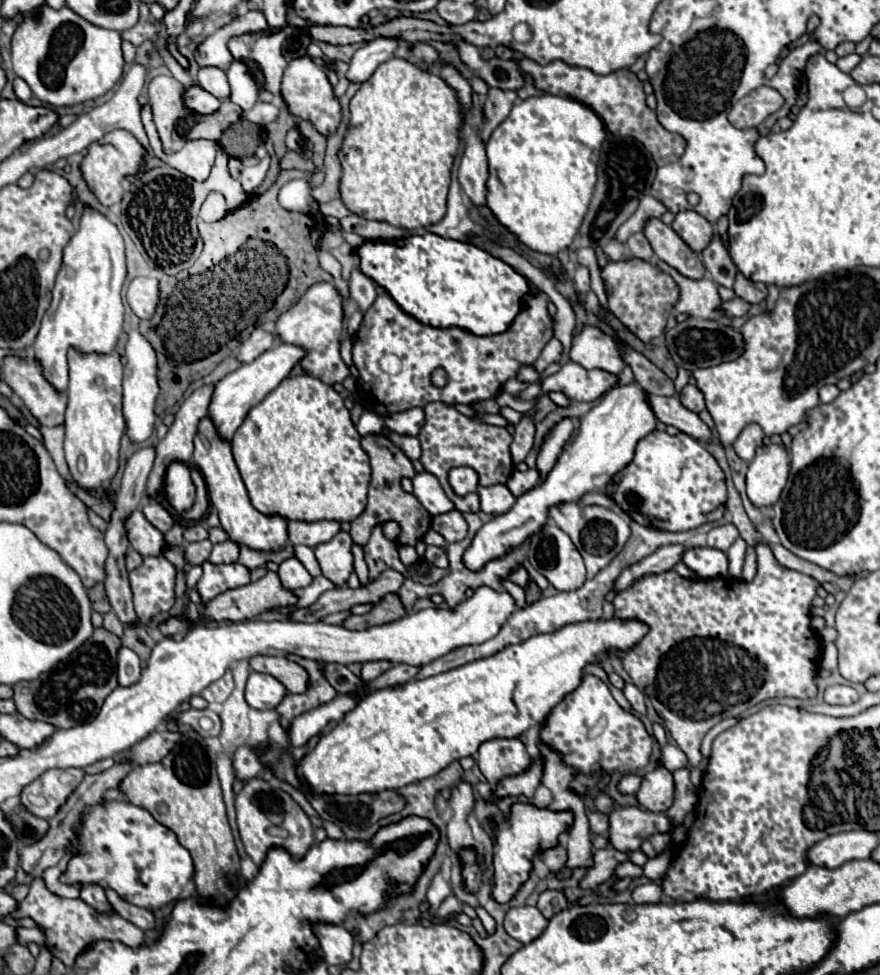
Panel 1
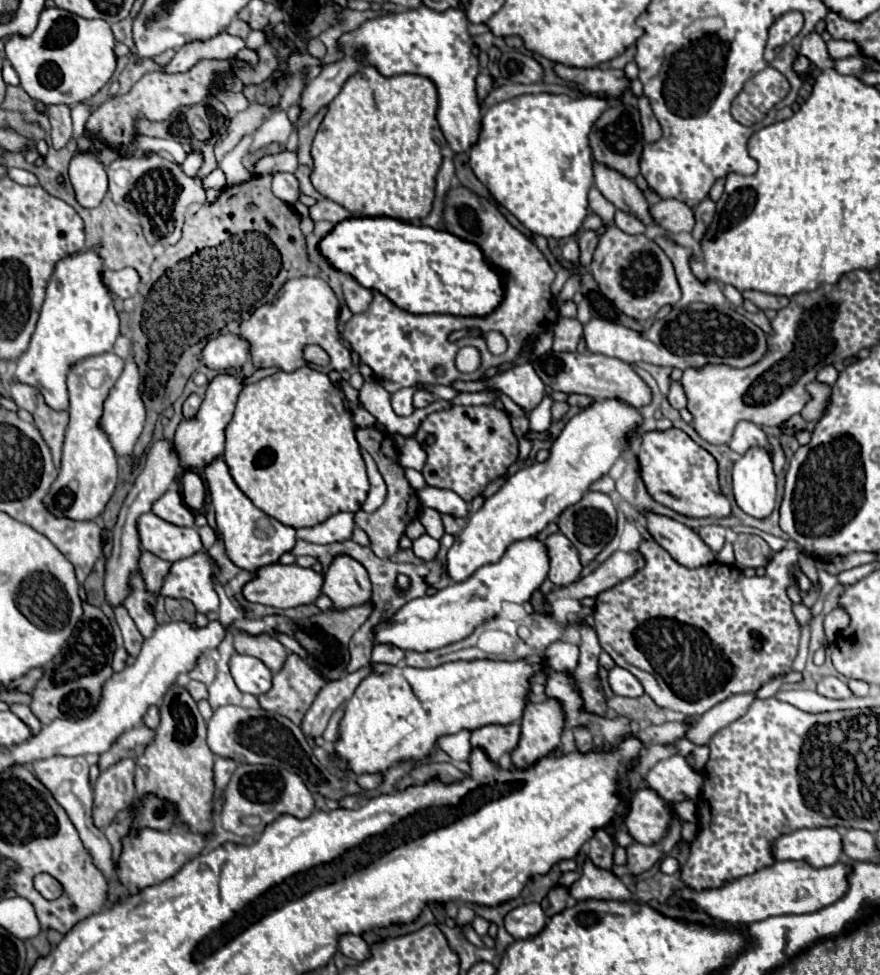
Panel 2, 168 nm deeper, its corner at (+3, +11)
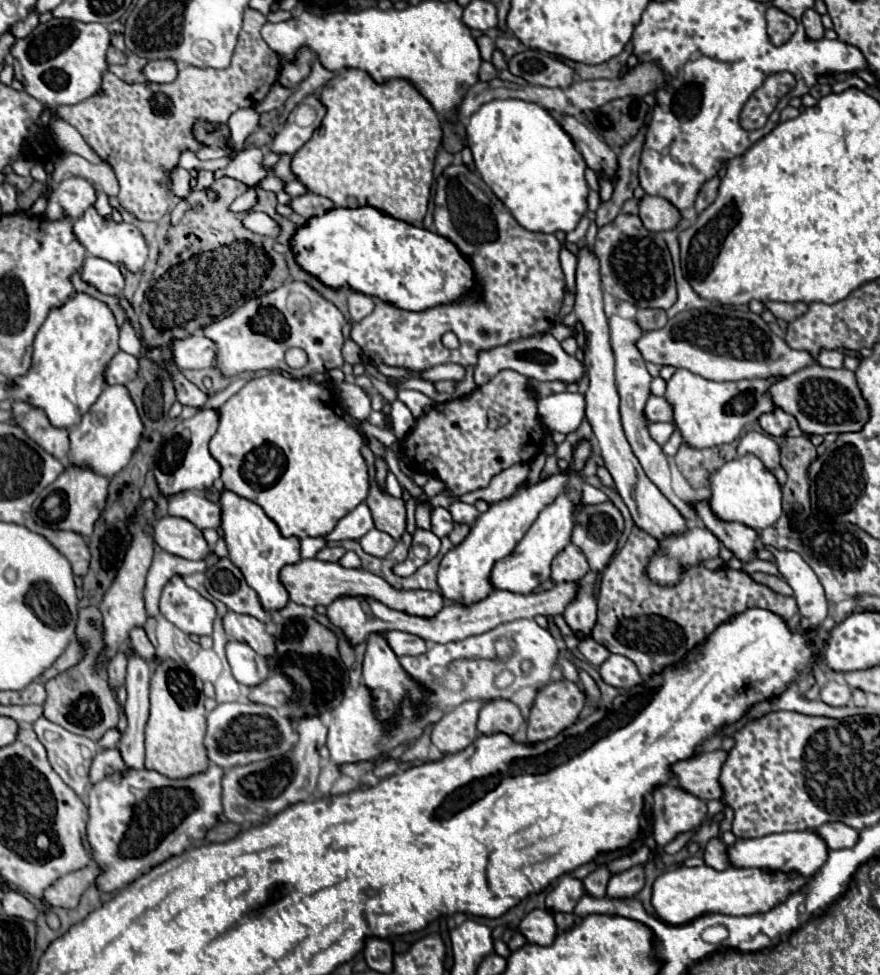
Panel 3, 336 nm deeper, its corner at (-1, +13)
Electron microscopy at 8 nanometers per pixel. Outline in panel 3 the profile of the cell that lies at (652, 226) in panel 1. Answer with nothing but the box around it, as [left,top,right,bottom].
[556,114,618,182]

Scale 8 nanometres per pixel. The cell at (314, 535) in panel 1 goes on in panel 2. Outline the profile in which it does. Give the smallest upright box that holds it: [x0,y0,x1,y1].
[296,512,354,544]

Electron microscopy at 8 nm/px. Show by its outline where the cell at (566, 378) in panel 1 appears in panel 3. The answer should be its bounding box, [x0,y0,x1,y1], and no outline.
[474,332,584,386]

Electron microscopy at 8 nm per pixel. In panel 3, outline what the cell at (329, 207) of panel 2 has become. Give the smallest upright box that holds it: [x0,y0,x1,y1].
[288,194,334,218]

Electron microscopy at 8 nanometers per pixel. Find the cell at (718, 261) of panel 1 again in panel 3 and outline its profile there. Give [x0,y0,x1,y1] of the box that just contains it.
[696,176,720,212]

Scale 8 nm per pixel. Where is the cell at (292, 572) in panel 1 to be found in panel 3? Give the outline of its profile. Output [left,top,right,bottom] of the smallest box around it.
[318,546,346,562]

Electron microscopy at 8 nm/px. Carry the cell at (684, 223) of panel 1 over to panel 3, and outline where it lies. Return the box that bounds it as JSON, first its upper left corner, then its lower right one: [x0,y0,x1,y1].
[638,194,680,232]

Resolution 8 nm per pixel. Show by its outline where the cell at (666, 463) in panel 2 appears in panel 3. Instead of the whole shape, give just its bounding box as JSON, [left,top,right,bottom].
[696,502,760,562]

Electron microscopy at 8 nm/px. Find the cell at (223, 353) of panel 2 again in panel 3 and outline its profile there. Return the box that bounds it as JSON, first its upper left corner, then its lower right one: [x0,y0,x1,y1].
[170,334,216,370]

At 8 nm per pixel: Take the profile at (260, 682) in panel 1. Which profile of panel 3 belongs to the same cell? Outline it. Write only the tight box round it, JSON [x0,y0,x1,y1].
[226,640,268,686]

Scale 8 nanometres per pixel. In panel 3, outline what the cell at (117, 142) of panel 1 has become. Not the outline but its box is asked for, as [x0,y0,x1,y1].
[44,176,96,220]

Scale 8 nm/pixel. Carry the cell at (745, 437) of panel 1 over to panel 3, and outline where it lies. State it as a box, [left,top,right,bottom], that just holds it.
[738,432,780,472]

